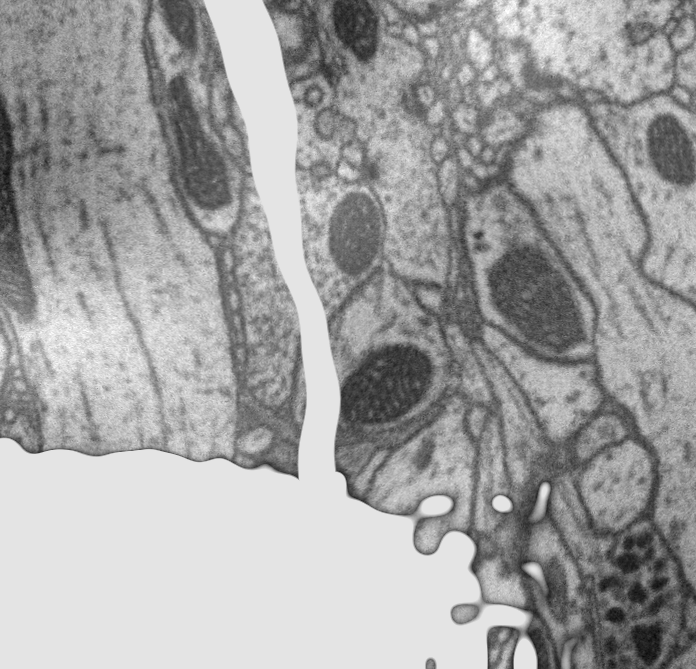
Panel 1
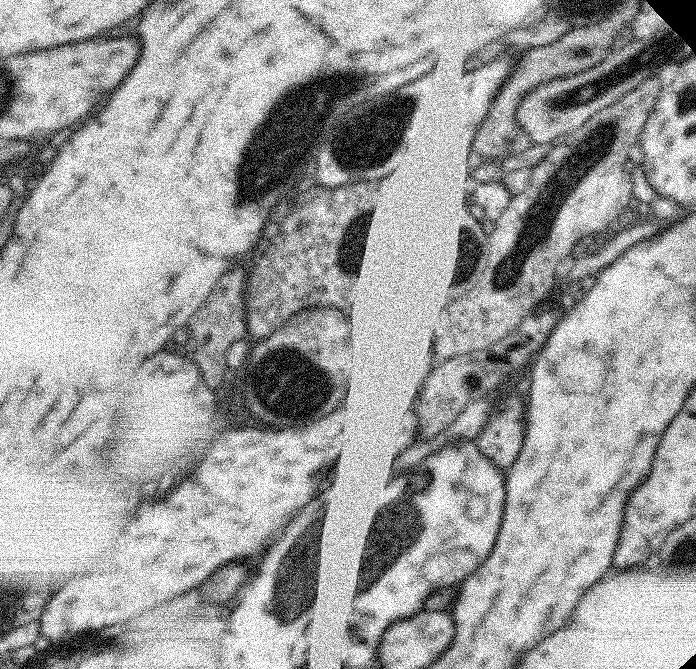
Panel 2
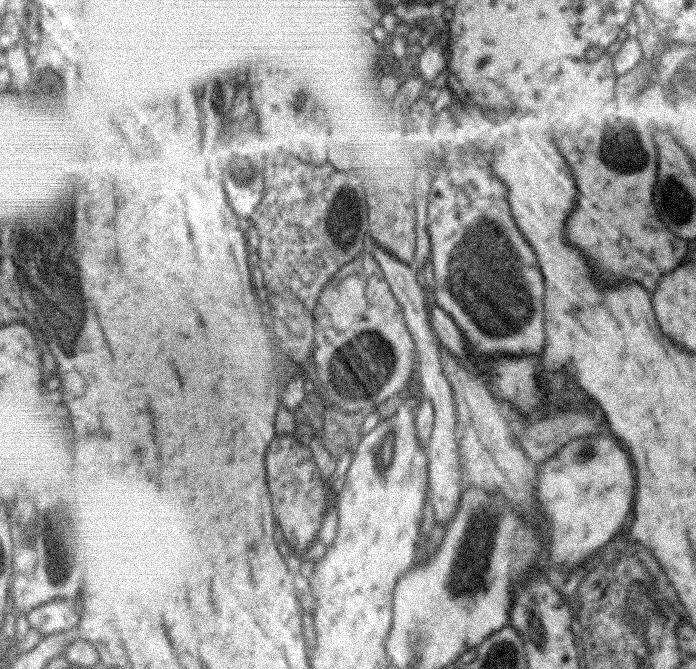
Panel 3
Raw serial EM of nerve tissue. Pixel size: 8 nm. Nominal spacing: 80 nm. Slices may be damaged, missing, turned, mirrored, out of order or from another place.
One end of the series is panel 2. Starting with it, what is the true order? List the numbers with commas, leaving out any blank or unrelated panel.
2, 1, 3

